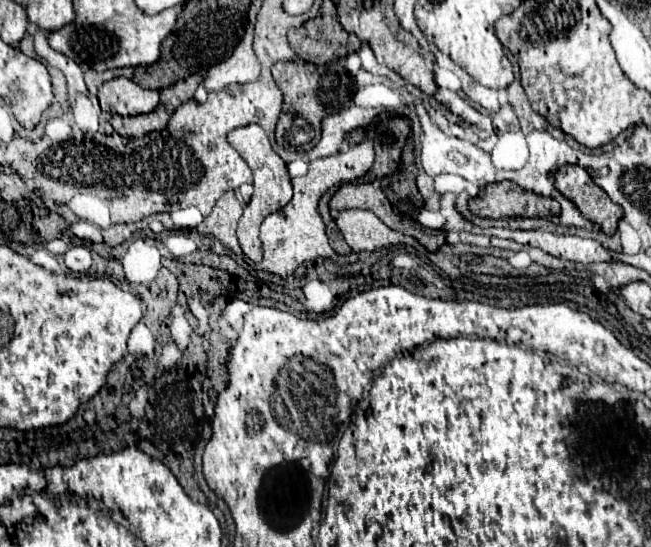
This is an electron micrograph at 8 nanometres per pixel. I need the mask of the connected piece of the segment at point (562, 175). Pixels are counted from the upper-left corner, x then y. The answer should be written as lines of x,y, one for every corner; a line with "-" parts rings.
571,164
561,166
555,174
555,188
579,208
583,218
599,224
607,236
615,234
623,210
591,180
585,168

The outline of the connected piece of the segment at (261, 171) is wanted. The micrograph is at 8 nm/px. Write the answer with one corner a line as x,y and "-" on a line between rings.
247,124
247,126
241,126
241,128
235,128
227,134
227,142
239,152
239,156
249,164
253,176
255,176
255,192
249,200
249,204
245,206
243,210
243,216
239,220
239,226
237,226
237,240
241,244
241,250
245,252
247,258
251,258
253,262
261,262
263,258
263,250
261,250
261,242
259,242
259,226
261,222
281,210
283,206
287,206
293,198
293,188
291,188
291,180
289,180
289,174
287,174
287,166
285,162
281,160
281,156
271,148
271,142
265,134
265,130
261,130
259,124

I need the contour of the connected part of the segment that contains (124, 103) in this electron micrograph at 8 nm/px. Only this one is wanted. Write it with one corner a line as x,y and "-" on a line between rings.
113,78
98,89
97,98
101,110
119,116
137,116
151,112
159,102
157,90
147,90
131,82
129,78

